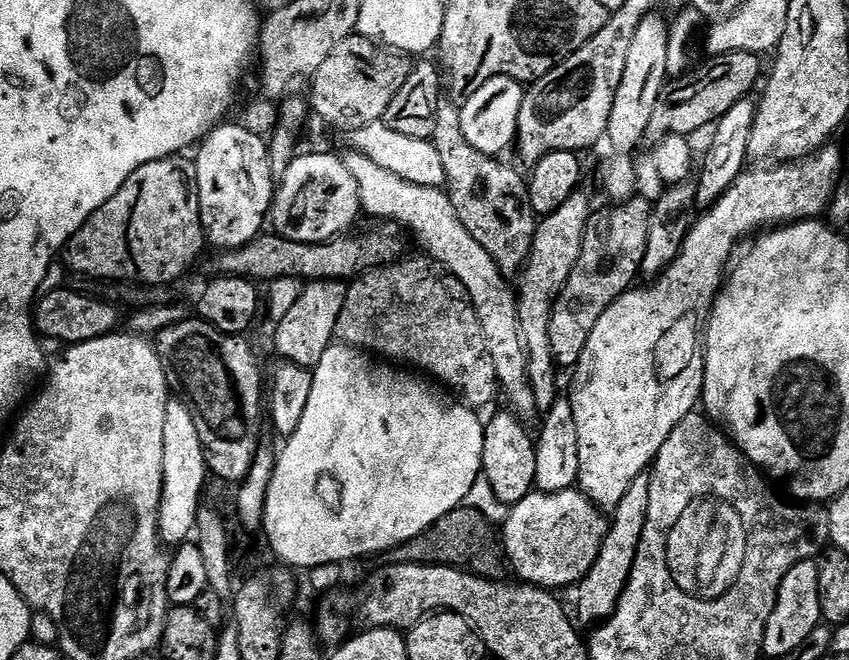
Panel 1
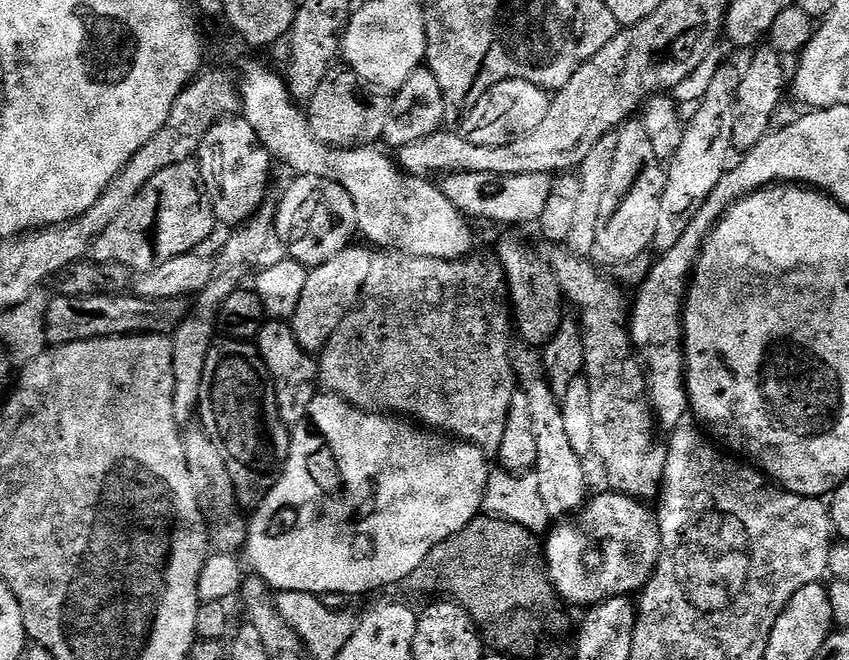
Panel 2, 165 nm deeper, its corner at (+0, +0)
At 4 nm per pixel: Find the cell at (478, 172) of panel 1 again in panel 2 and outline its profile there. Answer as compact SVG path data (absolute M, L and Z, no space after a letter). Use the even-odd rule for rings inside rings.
M504 240L500 244L498 263L504 270L506 281L506 296L510 301L511 311L514 313L514 324L520 327L520 336L525 345L543 346L555 334L562 319L560 303L565 303L565 297L560 290L559 278L552 269L552 265L540 257L528 244L520 240Z

